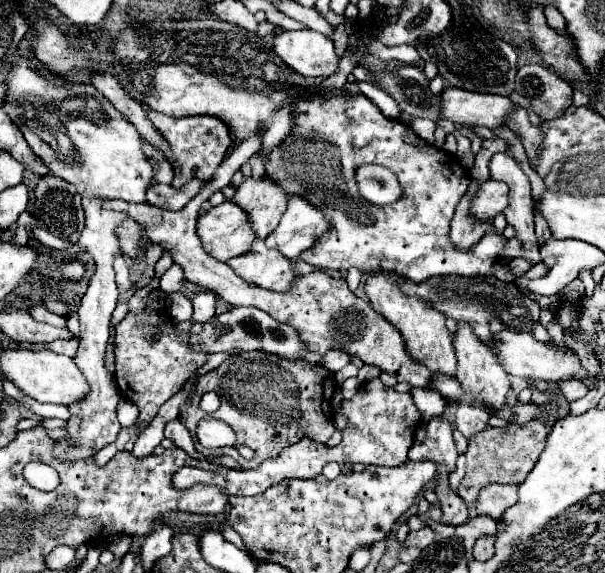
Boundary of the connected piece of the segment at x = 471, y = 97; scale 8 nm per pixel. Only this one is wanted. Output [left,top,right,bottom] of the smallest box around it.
[440,87,514,129]

